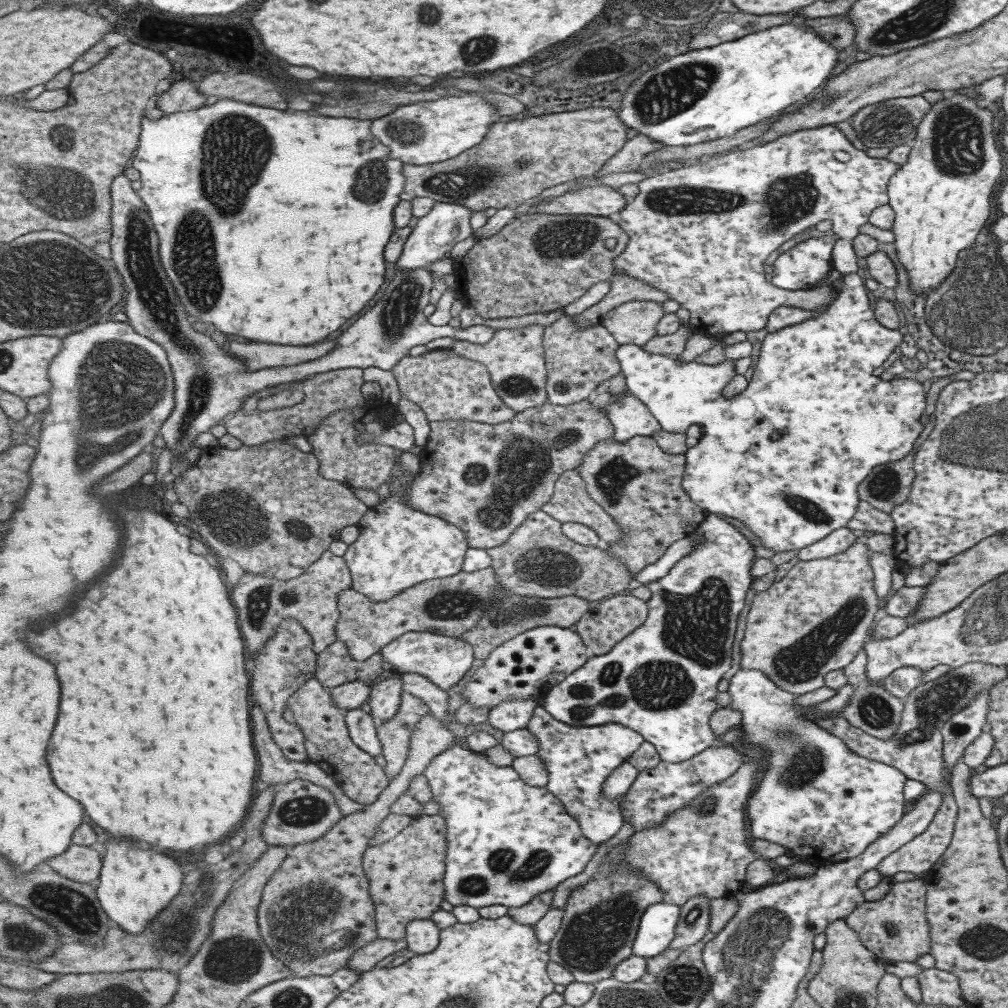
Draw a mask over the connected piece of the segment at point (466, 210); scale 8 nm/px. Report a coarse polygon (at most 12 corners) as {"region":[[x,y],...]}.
{"region":[[436,202],[416,219],[396,270],[427,268],[473,237],[473,210]]}

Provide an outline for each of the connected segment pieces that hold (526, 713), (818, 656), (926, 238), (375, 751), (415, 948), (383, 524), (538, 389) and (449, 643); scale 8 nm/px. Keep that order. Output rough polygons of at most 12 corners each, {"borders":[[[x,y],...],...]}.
{"borders":[[[544,698],[509,700],[487,710],[503,733],[525,729]],[[863,539],[753,596],[739,646],[793,695],[880,615]],[[931,104],[886,184],[909,289],[969,249],[1001,176],[993,114]],[[370,713],[346,714],[352,740],[365,752],[383,756],[383,743]],[[433,919],[408,924],[410,954],[427,954],[440,945]],[[419,454],[343,555],[373,602],[459,574],[460,527],[406,504]],[[545,327],[452,349],[484,364],[509,408],[549,403]],[[406,632],[382,648],[399,672],[451,690],[476,656],[465,639]]]}

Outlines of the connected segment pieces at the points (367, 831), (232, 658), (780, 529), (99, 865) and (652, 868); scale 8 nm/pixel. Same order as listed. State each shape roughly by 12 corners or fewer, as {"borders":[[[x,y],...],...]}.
{"borders":[[[432,714],[378,802],[293,846],[260,933],[292,976],[380,938],[363,856],[415,776],[457,745]],[[155,508],[29,634],[49,766],[113,836],[226,842],[255,802],[246,644]],[[862,281],[764,337],[742,392],[615,352],[680,483],[775,553],[846,527],[911,450],[926,384]],[[73,842],[47,864],[63,878],[99,880],[104,856]],[[752,758],[658,826],[624,860],[663,902],[721,898],[757,858],[745,806]]]}

